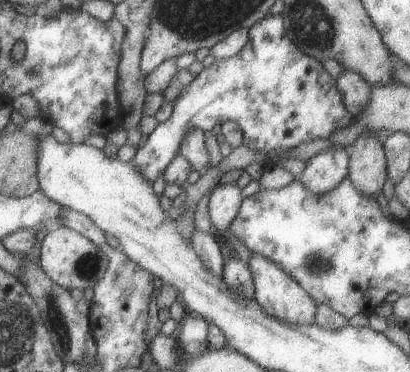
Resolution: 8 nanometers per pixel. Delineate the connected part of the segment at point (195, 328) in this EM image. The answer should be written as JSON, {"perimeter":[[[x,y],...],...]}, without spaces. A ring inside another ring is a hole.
{"perimeter":[[[188,313],[179,321],[175,334],[175,340],[188,354],[203,354],[208,349],[206,336],[208,322],[198,316],[189,316]]]}

